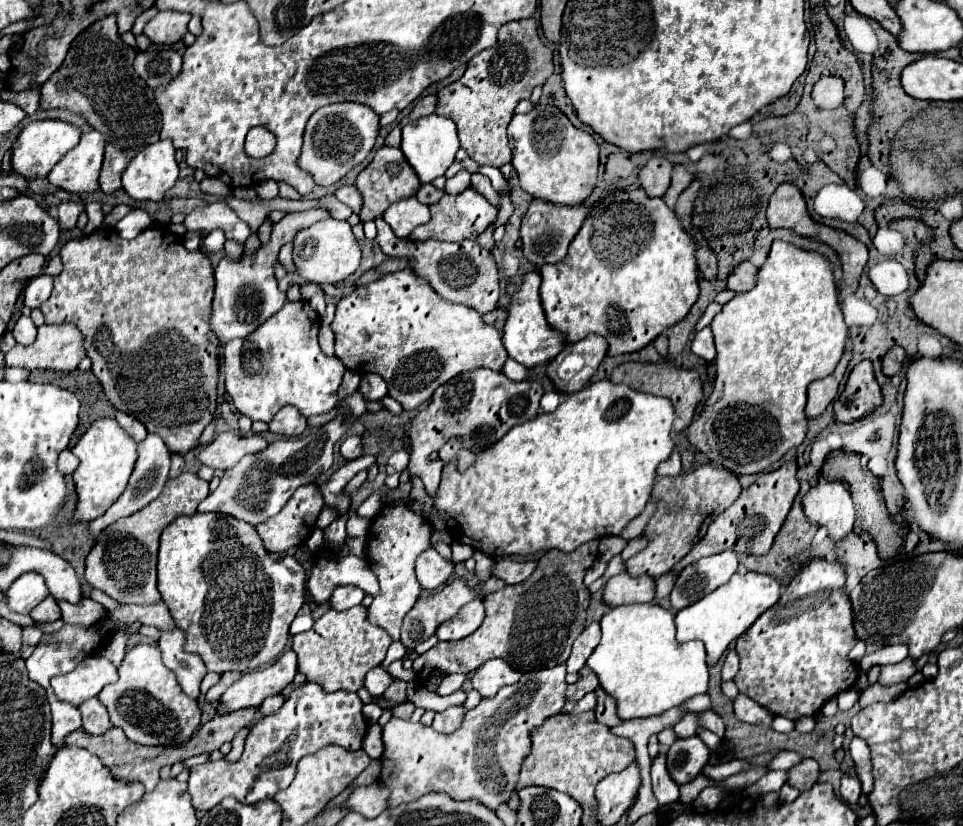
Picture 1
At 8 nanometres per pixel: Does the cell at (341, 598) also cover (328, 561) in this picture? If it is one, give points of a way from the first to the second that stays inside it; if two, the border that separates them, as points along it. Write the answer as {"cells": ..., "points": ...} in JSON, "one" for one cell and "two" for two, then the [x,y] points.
{"cells":"two","points":[[329,603],[333,590],[339,586],[359,586],[361,590],[366,592],[366,595]]}

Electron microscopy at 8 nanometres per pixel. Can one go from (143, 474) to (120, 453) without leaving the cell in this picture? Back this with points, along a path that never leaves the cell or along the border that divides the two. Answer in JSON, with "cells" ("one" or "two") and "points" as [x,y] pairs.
{"cells":"two","points":[[89,523],[105,514],[127,489],[131,474],[137,463],[138,443]]}

